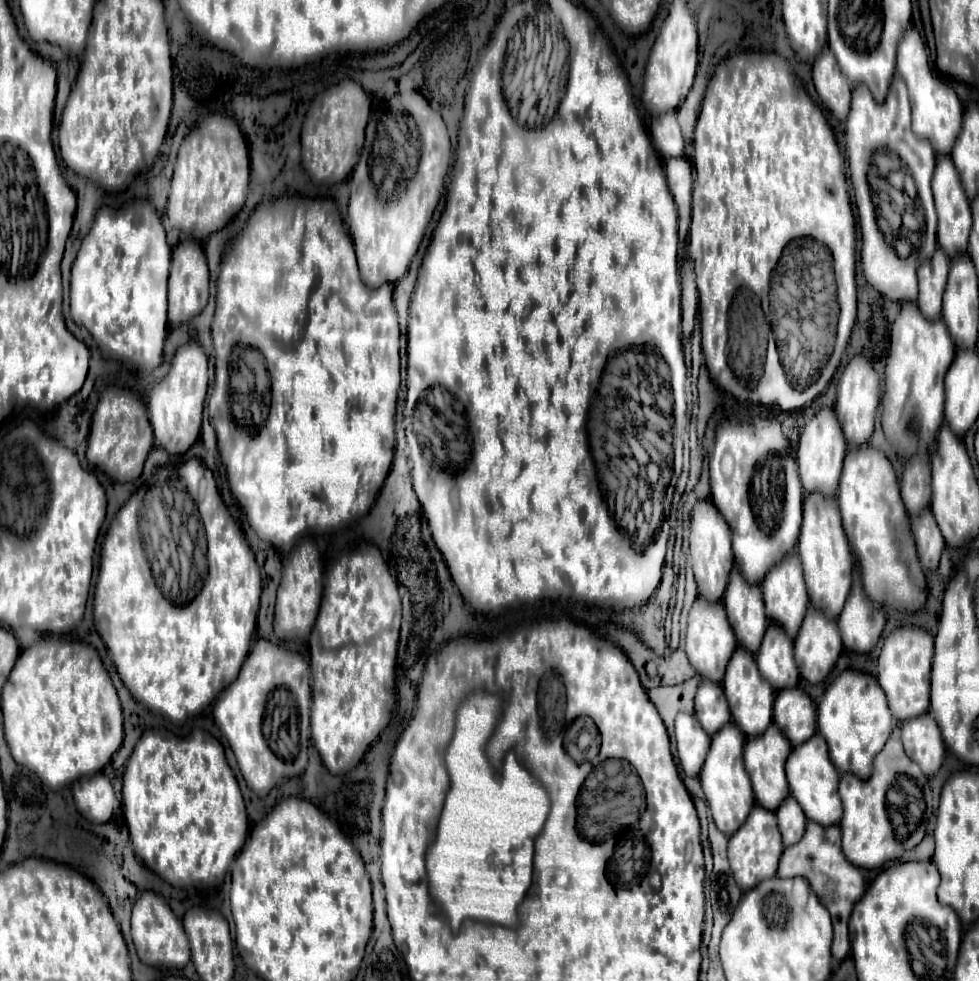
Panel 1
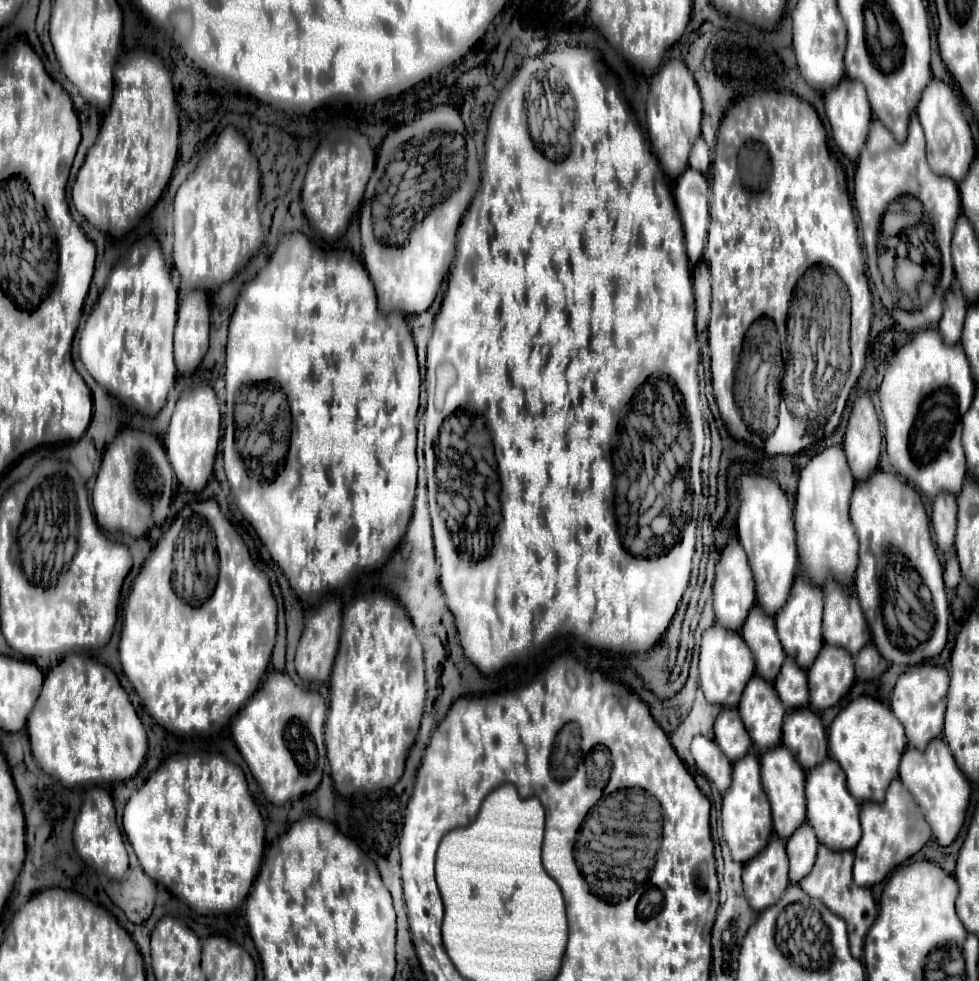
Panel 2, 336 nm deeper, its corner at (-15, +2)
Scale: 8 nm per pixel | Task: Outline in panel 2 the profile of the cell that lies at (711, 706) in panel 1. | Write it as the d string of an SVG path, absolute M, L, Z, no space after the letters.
M724 707L720 711L714 723L714 739L730 761L744 757L752 747L752 739L746 733L736 707Z

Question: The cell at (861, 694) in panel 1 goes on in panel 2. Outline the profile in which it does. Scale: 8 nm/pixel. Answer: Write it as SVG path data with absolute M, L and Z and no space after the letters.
M858 697L850 701L828 727L828 745L832 757L846 773L848 791L858 801L884 801L890 781L898 775L898 763L906 749L904 725L892 715L892 709L872 697Z

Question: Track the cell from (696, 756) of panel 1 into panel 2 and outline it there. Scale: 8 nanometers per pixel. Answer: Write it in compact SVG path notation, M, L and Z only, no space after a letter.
M696 735L690 751L694 757L697 770L702 775L706 775L706 778L720 793L724 793L728 789L728 783L730 783L732 763L720 751L720 747L716 747L716 741L708 739L704 735Z

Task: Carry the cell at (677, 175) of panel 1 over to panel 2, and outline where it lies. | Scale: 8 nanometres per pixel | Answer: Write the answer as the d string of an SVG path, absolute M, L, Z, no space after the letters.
M686 169L678 177L674 189L676 207L680 211L684 225L686 251L692 265L696 265L702 259L702 249L708 235L708 223L710 223L708 193L710 193L710 185L706 177L700 171L692 171L692 169Z

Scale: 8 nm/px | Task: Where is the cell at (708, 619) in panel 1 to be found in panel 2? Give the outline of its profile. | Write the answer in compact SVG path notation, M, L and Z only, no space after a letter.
M714 623L702 635L698 669L700 669L700 687L708 701L724 707L736 707L748 679L754 675L754 659L738 631L730 631L720 623Z

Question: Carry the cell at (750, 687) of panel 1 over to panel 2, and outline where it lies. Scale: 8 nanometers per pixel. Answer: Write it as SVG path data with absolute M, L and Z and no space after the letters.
M754 675L748 681L738 703L738 711L758 751L772 749L776 743L780 743L782 719L786 711L776 695L776 689L762 675Z

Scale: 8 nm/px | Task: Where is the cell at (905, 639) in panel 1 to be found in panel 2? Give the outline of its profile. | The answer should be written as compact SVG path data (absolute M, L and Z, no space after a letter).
M914 665L912 669L904 671L896 687L892 691L890 707L894 715L904 723L908 745L924 749L928 745L928 739L940 737L944 727L944 711L946 711L946 691L948 691L948 671L938 665Z

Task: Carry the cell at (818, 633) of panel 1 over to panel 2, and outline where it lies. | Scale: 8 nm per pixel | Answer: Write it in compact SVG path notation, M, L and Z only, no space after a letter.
M824 645L816 663L808 669L810 703L822 711L836 705L854 683L854 661L842 647Z

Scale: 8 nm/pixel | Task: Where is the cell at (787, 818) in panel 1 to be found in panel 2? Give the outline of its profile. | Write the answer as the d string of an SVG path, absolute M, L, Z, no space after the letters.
M802 823L792 837L788 837L788 859L792 863L792 883L798 883L814 865L818 839L808 823Z

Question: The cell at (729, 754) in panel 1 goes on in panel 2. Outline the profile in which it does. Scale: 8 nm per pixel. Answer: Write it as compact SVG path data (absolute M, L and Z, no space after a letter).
M748 753L734 763L732 785L722 797L722 831L732 851L732 859L740 863L746 863L748 859L752 859L752 855L768 845L768 839L772 835L772 813L760 781L760 763L754 753Z

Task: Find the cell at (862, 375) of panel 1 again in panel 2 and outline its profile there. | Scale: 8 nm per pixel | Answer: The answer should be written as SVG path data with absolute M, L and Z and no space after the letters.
M868 391L856 399L844 435L844 451L854 479L866 479L876 467L882 447L882 429L878 413Z

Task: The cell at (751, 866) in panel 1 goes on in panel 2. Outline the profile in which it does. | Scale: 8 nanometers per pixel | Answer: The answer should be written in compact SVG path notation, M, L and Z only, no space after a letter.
M774 833L770 843L744 865L742 883L754 911L764 911L780 899L790 885L786 841L782 837Z

